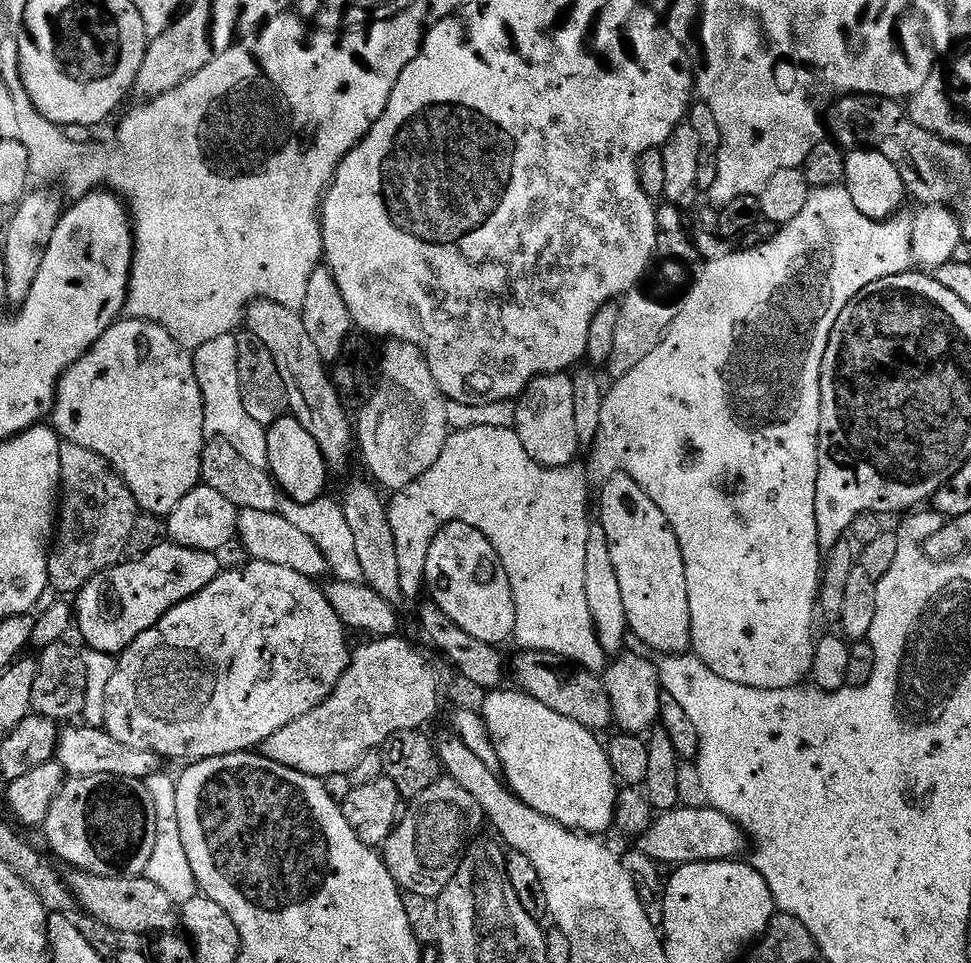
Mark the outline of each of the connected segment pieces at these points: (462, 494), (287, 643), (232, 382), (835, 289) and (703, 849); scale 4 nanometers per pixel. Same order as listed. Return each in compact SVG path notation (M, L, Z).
M474 426L470 430L452 432L448 440L442 446L442 454L438 454L438 462L426 470L410 486L406 486L400 492L395 493L388 504L388 525L394 532L394 542L396 543L396 554L398 556L398 570L400 571L400 590L405 597L416 596L425 587L424 567L426 566L426 554L428 544L438 534L438 530L445 524L462 522L466 526L474 526L484 535L494 546L498 554L501 566L506 570L510 578L510 590L514 594L516 603L516 631L514 633L515 643L520 643L521 649L530 652L551 652L554 656L559 656L562 660L567 660L585 668L587 672L597 674L603 673L610 663L609 653L602 650L602 646L596 637L596 627L594 618L590 614L590 602L586 602L586 542L588 541L588 476L577 466L567 468L543 468L538 462L534 462L526 454L522 442L518 438L515 427L495 428L494 426Z
M252 560L235 570L221 571L214 582L210 582L210 586L174 606L154 627L138 634L138 638L134 638L125 652L119 653L114 678L110 678L110 686L106 686L104 731L114 738L114 742L122 742L122 746L134 746L134 750L152 752L165 761L195 762L259 749L268 741L270 734L278 734L282 726L290 726L290 722L302 718L302 714L310 714L310 710L317 708L334 690L334 686L338 686L350 659L349 629L338 618L334 606L330 606L325 589L316 584L319 583L313 577L298 574L298 570L286 570L286 566L274 566L261 560Z
M235 335L210 338L210 342L202 342L191 353L194 374L198 378L198 386L204 399L205 433L230 442L246 460L255 465L267 465L268 433L265 425L254 422L250 414L246 414L246 406L242 406L242 386L238 382L238 348Z
M835 184L829 188L814 188L808 193L808 201L806 206L802 206L802 214L798 214L798 218L794 218L788 224L783 225L765 244L760 244L757 248L748 248L737 250L723 256L717 260L709 260L703 265L704 269L700 272L700 277L691 281L690 287L687 289L686 295L676 312L674 322L670 322L670 326L664 331L664 337L660 339L660 344L654 346L654 350L650 350L650 354L646 354L646 358L642 358L642 362L638 362L638 366L634 366L634 370L630 370L625 376L615 377L612 389L610 387L604 393L604 405L602 406L601 428L597 434L594 451L600 460L605 460L609 464L609 469L625 472L630 478L634 478L634 482L638 482L638 486L642 486L642 490L654 502L654 506L658 506L658 510L662 510L662 514L666 514L666 518L670 522L670 526L674 530L674 534L678 538L678 546L682 550L682 558L686 566L686 594L690 600L690 622L692 623L692 646L691 651L706 666L710 666L710 670L714 670L714 674L718 674L718 678L726 678L726 682L738 682L742 686L750 686L751 688L761 688L762 690L782 690L783 688L795 688L803 685L809 679L812 663L814 662L814 650L816 649L816 640L812 636L812 619L818 616L818 597L820 594L820 573L822 571L822 549L818 542L818 518L816 517L816 491L818 490L818 438L820 437L820 407L822 406L822 386L820 385L820 375L822 374L822 358L826 354L826 346L830 334L834 330L834 322L838 322L838 314L842 314L842 310L854 297L866 286L870 286L874 282L878 282L882 278L890 278L897 276L903 272L909 271L910 265L913 263L912 258L912 222L911 215L897 214L891 220L871 220L866 218L866 214L862 214L862 210L858 210L858 206L854 206L854 202L850 198L848 189Z
M714 807L707 808L671 808L668 812L661 812L653 819L652 824L638 838L638 850L649 856L661 866L683 866L686 864L712 864L716 860L735 861L744 852L744 847L750 844L749 837L744 835L743 828L736 824L726 814L722 814Z

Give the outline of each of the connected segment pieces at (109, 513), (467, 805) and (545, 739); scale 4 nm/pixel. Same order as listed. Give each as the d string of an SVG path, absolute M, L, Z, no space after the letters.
M61 443L60 465L58 523L48 553L48 583L53 593L60 592L56 594L68 598L79 594L95 576L107 568L115 568L125 559L138 509L124 479L94 450Z
M447 778L436 780L434 786L430 786L430 790L422 790L422 794L415 796L409 804L412 805L409 808L407 805L395 830L382 846L384 864L396 879L396 885L405 893L413 892L416 896L438 898L446 890L446 886L450 886L450 878L458 874L460 859L468 845L481 835L480 827L485 827L486 824L484 812L478 806L478 802L474 802L474 798L470 798L470 794L466 794L466 790L458 786L458 782Z
M492 690L485 695L488 697L484 700L482 715L490 742L494 742L494 750L500 759L503 779L512 795L517 796L526 806L538 810L538 814L574 832L600 834L596 832L611 829L616 819L618 781L612 773L605 745L596 741L599 740L597 733L578 726L578 722L570 722L570 718L562 718L562 714L554 714L550 706L542 706L542 702L525 692L504 691Z

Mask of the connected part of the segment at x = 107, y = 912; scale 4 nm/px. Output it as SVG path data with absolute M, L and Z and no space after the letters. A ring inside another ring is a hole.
M69 871L66 876L68 891L75 898L79 911L93 916L104 928L112 932L121 932L124 936L144 936L147 932L153 934L171 933L178 924L178 908L172 903L168 894L163 893L154 882L150 882L144 876L119 876L118 878L106 878L105 876L94 876L89 872Z

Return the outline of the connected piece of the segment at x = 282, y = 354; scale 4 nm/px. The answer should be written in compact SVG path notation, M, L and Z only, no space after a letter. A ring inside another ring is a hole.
M253 300L247 305L243 323L247 331L254 333L265 344L266 350L274 354L278 374L282 374L282 382L286 382L288 412L302 422L314 442L318 442L324 461L333 469L342 467L348 460L348 447L354 444L354 424L351 419L348 421L349 409L341 402L332 384L329 367L315 349L299 311L278 302Z

